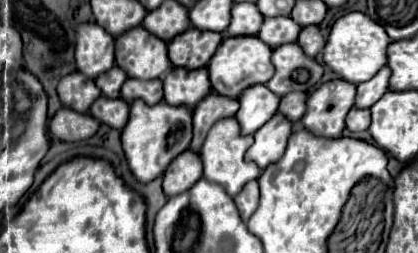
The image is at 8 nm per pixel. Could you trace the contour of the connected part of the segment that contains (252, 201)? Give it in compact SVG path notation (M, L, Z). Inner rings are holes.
M251 180L249 184L245 184L245 188L235 196L235 204L243 222L247 222L255 212L255 208L259 206L259 198L261 198L261 192L259 192L257 180Z

